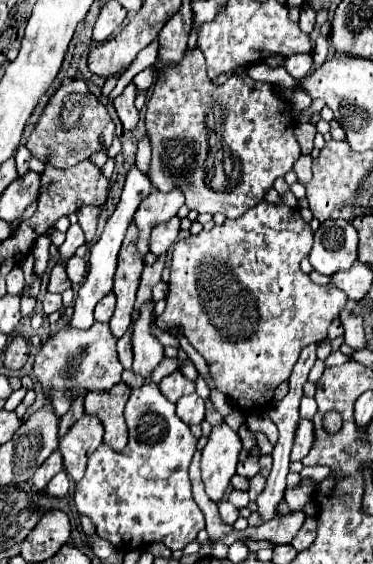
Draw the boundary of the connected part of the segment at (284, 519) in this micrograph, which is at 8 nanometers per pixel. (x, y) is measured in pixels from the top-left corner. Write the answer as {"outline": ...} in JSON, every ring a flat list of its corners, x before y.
{"outline":[[303,511,277,515,275,519,271,519,271,523,263,523,261,527,247,527,247,539,253,539,253,541,269,539,277,545,285,545,285,543,293,541,293,537,301,529,303,521,305,521]]}

